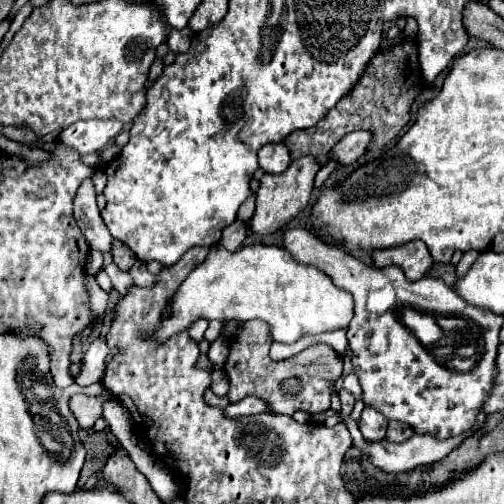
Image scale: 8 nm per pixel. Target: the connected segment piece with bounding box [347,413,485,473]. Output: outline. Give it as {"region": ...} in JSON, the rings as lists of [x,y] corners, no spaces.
{"region":[[[481,413],[479,415],[479,421],[477,421],[477,425],[469,431],[469,433],[465,433],[465,435],[459,435],[459,437],[455,437],[455,439],[447,439],[447,441],[437,441],[435,437],[431,437],[431,435],[413,435],[409,441],[405,441],[405,443],[401,443],[401,445],[397,445],[397,443],[389,443],[389,441],[367,441],[367,439],[363,439],[363,435],[361,435],[361,431],[357,429],[357,425],[351,421],[351,419],[347,419],[347,423],[351,425],[349,427],[349,433],[351,433],[351,437],[353,437],[353,445],[357,447],[357,449],[361,449],[369,459],[371,459],[371,463],[375,463],[375,467],[379,467],[381,471],[385,471],[385,473],[401,473],[401,471],[411,471],[413,467],[417,467],[417,465],[427,465],[427,463],[435,463],[435,461],[439,461],[439,459],[443,459],[453,447],[457,447],[467,435],[471,435],[473,431],[477,431],[481,425],[483,425],[483,421],[485,421],[485,413]]]}

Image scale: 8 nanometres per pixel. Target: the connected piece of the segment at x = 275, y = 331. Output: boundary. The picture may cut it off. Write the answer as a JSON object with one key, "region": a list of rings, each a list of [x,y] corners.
{"region":[[[213,245],[203,267],[195,267],[177,289],[165,311],[159,341],[193,325],[199,317],[217,321],[263,319],[277,343],[295,343],[305,335],[345,329],[354,315],[352,295],[333,285],[331,277],[311,265],[299,265],[285,249],[247,245],[229,253]]]}

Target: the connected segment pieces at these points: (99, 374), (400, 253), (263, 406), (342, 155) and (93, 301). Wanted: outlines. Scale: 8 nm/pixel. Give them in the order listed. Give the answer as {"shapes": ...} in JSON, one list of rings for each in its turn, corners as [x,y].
{"shapes":[[[[95,339],[85,355],[85,361],[83,361],[83,367],[81,367],[81,373],[75,377],[77,385],[85,387],[85,385],[91,385],[91,383],[99,383],[103,379],[103,373],[105,373],[105,357],[111,353],[111,349],[107,347],[105,339]]],[[[411,241],[407,245],[373,251],[373,261],[377,267],[397,265],[407,275],[409,281],[421,279],[433,265],[431,253],[423,241]]],[[[247,396],[238,403],[228,405],[223,412],[226,417],[238,417],[242,415],[256,415],[260,413],[271,413],[271,408],[262,400]]],[[[353,131],[335,145],[329,157],[337,157],[339,163],[353,163],[355,159],[359,159],[369,151],[371,141],[373,141],[373,131]]],[[[85,273],[85,287],[89,291],[89,307],[93,317],[101,317],[107,309],[107,293],[97,285],[95,275]]]]}

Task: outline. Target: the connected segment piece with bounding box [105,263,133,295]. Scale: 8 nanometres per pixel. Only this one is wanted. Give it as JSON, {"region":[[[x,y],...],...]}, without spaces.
{"region":[[[115,263],[107,265],[107,267],[105,267],[105,273],[109,275],[109,279],[111,279],[113,287],[119,291],[119,295],[123,295],[123,293],[133,285],[133,281],[131,281],[129,273],[127,273],[127,271],[121,271]]]}

